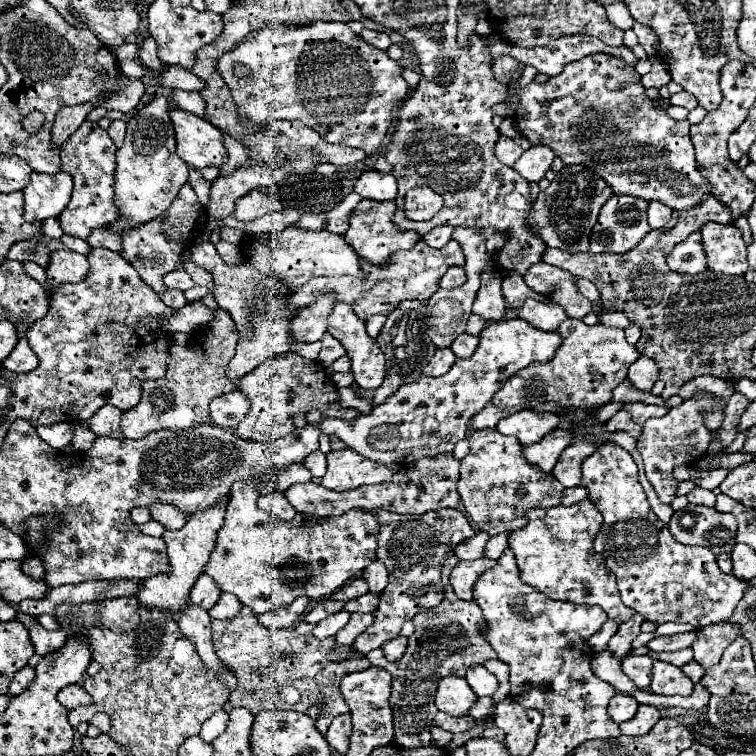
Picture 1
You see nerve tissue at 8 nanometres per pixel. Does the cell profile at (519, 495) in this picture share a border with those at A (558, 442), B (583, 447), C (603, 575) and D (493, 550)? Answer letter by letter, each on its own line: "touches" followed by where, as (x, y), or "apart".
A: touches (532, 465)
B: touches (557, 480)
C: touches (531, 508)
D: touches (499, 533)

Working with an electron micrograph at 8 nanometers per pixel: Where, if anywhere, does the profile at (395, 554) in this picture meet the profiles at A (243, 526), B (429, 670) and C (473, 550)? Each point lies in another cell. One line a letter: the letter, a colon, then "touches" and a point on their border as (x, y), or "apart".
A: touches (378, 531)
B: touches (442, 589)
C: touches (462, 542)

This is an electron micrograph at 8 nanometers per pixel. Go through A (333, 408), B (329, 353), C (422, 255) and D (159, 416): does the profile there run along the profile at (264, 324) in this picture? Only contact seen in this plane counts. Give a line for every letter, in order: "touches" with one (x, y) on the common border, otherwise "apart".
A: touches (271, 358)
B: touches (320, 350)
C: touches (287, 304)
D: touches (236, 343)

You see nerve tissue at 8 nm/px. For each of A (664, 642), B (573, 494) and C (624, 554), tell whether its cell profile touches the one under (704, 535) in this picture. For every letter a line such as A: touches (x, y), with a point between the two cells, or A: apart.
A: apart
B: apart
C: touches (689, 544)

